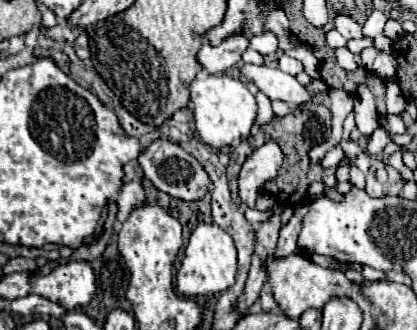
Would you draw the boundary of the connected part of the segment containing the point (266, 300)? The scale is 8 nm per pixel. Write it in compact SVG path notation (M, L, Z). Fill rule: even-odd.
M265 283L265 285L263 285L259 301L261 301L263 311L275 311L275 309L279 307L279 305L277 305L277 301L273 299L273 289L271 289L271 285L269 285L269 283Z

